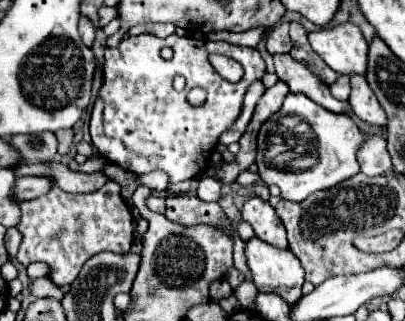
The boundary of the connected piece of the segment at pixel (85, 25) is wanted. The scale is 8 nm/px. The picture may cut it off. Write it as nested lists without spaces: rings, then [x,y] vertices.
[[[81,17],[81,19],[79,19],[79,35],[81,35],[83,43],[85,43],[87,47],[91,47],[91,43],[93,43],[93,39],[95,39],[95,27],[93,27],[93,23],[91,23],[87,17]]]

